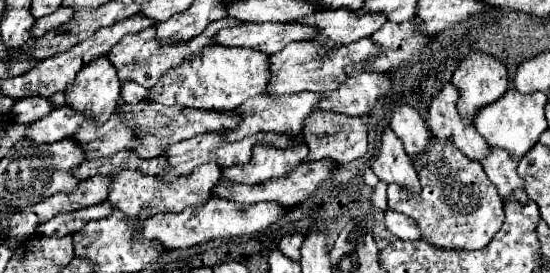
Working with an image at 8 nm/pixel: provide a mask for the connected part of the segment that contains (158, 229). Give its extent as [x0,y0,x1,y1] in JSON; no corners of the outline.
[137,197,285,249]

